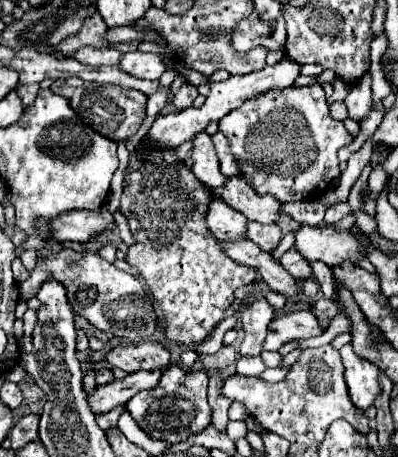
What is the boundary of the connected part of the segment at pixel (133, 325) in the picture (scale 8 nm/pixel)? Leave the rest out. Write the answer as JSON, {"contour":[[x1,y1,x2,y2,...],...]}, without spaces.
{"contour":[[62,250,56,258,48,260,46,264,36,266,30,273,30,278,18,284,21,300,35,297,38,288,46,280,46,274,52,274,56,280,60,280,68,290,68,300,76,314,86,318,92,326,98,330,120,336,126,340,148,340,158,324,156,314,152,310,152,304,142,288,142,282,124,272,118,270,114,264,106,262,98,252,74,252,74,250]]}

